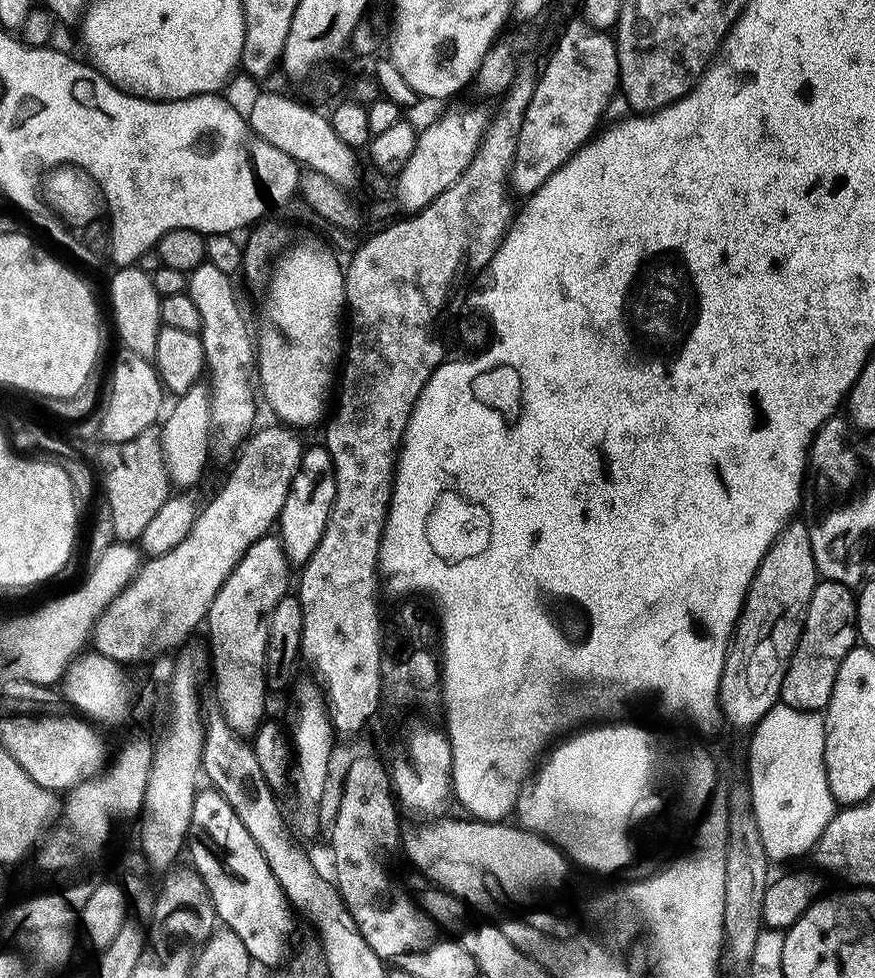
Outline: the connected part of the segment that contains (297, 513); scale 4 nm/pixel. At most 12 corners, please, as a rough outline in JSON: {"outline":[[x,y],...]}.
{"outline":[[305,447],[278,521],[293,565],[314,554],[335,497],[328,449]]}

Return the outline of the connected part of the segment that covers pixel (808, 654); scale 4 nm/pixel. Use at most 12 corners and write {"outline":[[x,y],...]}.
{"outline":[[819,581],[780,687],[807,712],[827,707],[857,641],[855,597]]}

